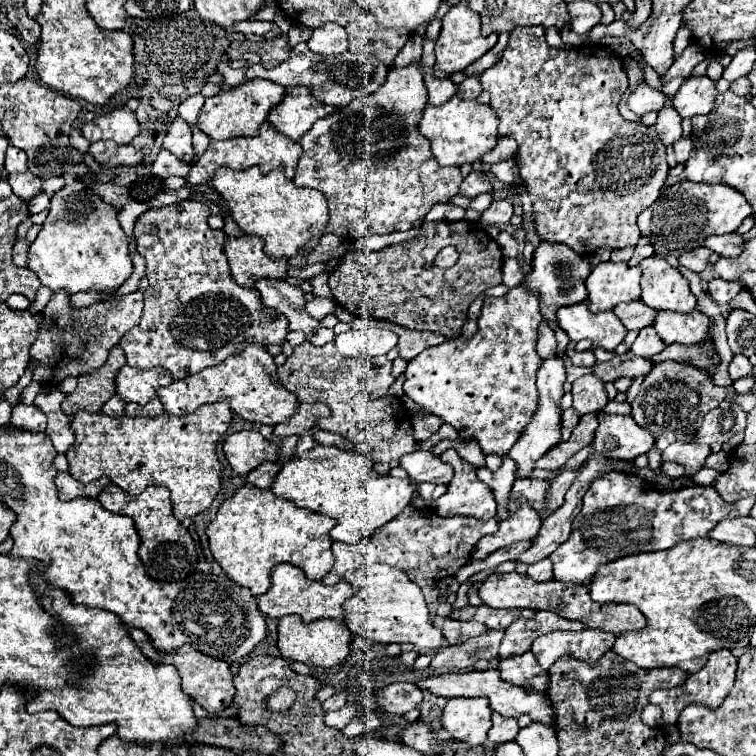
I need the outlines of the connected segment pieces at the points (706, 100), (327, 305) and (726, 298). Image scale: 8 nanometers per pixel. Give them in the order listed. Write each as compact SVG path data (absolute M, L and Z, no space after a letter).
M690 76L684 78L672 102L682 118L692 118L712 112L716 96L716 84L708 76Z
M314 298L314 300L306 302L306 310L312 312L312 318L322 320L336 310L336 304L332 298Z
M712 280L708 284L708 294L712 296L712 300L716 304L728 304L738 292L742 290L742 286L738 282L728 282L728 280Z

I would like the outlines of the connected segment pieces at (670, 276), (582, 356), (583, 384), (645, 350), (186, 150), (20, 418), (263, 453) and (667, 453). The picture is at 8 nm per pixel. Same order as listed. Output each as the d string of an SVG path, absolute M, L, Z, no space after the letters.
M650 256L640 262L642 268L642 302L654 310L692 312L696 296L690 292L688 280L672 268L666 258Z
M570 348L570 350L566 350L566 354L568 354L568 358L572 360L572 364L574 364L574 366L592 366L592 364L596 362L596 358L594 358L594 352L592 352L592 350L578 352L578 350Z
M594 374L578 378L572 384L572 396L574 396L574 408L578 410L580 416L590 412L600 412L608 404L604 382Z
M652 326L644 328L638 332L638 338L636 342L632 344L632 352L636 356L642 356L642 358L652 358L654 354L658 354L666 344L660 340L660 336L656 336L656 330Z
M176 116L164 138L164 148L182 160L192 160L192 128L186 120Z
M18 404L12 408L10 424L14 428L22 428L24 432L44 432L46 430L46 416L36 406Z
M242 430L230 434L224 440L224 454L230 468L240 476L248 476L262 462L276 462L280 458L278 448L258 430Z
M676 442L676 444L670 444L662 452L666 462L682 464L684 468L688 468L690 476L694 474L694 468L702 468L702 464L706 462L710 454L712 454L710 446L700 444L700 442Z

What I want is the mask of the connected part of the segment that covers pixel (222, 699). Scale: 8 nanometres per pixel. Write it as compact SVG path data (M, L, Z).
M184 644L182 648L176 650L174 654L174 666L178 668L180 672L180 678L182 678L182 690L192 698L196 700L206 712L210 714L218 714L222 712L224 708L228 708L232 704L232 698L234 698L234 684L232 684L232 672L228 668L228 664L216 660L216 658L210 658L210 656L204 656L200 652L196 652L190 644Z

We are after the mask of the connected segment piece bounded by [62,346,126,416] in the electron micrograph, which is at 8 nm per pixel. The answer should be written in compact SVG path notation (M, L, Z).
M120 346L112 348L106 364L92 372L92 376L78 378L78 386L72 394L68 394L62 402L62 412L66 416L76 414L78 410L88 412L100 412L102 404L110 400L112 394L116 394L116 376L120 368L126 364L126 356Z

